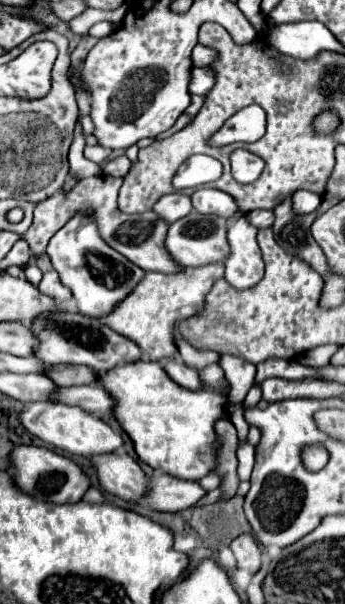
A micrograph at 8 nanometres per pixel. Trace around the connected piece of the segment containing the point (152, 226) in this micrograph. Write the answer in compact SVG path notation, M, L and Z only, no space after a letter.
M99 174L99 176L79 180L69 192L59 190L51 198L39 202L33 212L33 224L21 236L29 244L31 254L37 258L43 256L45 246L49 244L49 238L57 230L61 230L61 226L65 226L65 222L69 222L69 218L73 218L73 214L85 214L85 218L93 218L93 222L97 222L97 228L101 230L101 238L105 238L105 242L109 242L109 246L113 246L113 250L117 250L119 254L129 258L139 268L155 270L155 272L179 272L181 268L171 260L171 256L163 248L163 240L165 240L169 224L165 220L161 220L155 212L123 214L117 208L117 192L119 192L121 184L123 184L123 178Z

